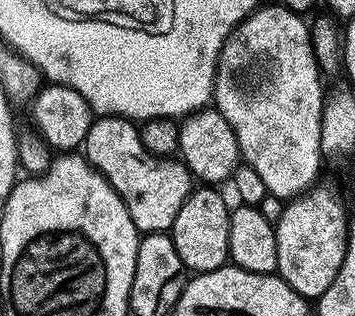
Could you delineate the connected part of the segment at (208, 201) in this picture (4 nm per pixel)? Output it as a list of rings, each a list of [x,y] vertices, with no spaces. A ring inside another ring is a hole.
[[[199,186],[187,197],[186,202],[177,210],[169,235],[181,262],[188,273],[212,272],[224,267],[229,260],[229,218],[231,208],[223,201],[223,196],[211,186]]]

